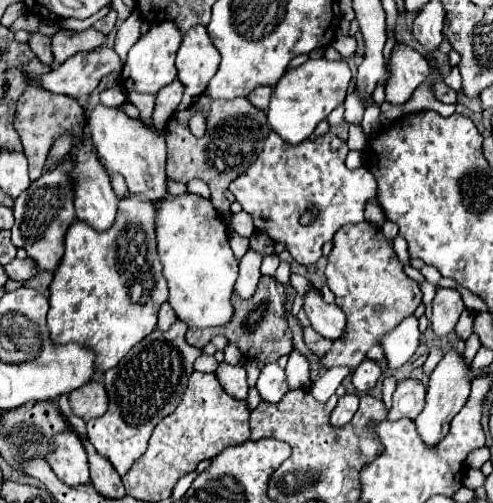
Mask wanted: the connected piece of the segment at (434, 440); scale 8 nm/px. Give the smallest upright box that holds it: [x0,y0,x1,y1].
[416,350,472,446]

